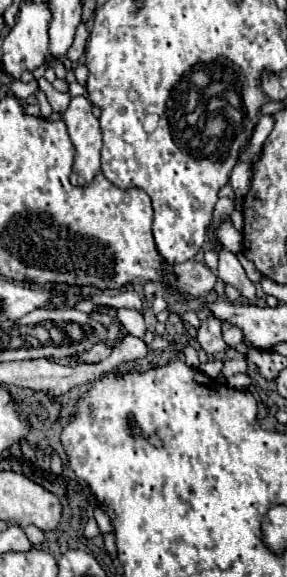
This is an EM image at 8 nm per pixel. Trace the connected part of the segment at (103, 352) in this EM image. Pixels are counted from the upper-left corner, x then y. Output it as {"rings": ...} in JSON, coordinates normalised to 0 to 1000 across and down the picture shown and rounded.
{"rings":[[[341,591],[321,605],[307,605],[307,612],[279,612],[279,619],[244,619],[251,626],[355,626],[390,612],[383,598],[362,598],[355,591]]]}

